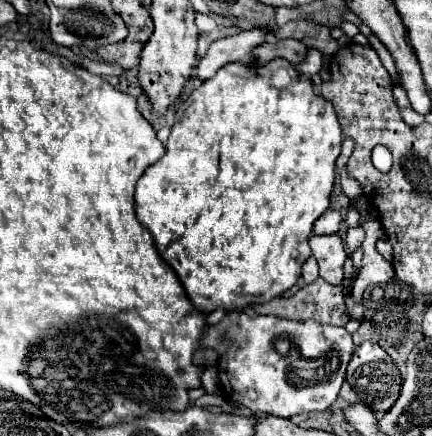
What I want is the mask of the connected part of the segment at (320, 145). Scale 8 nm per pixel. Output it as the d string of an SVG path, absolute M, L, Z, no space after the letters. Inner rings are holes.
M275 59L275 61L267 63L265 67L245 65L245 63L229 63L229 65L221 67L221 71L217 71L215 77L203 81L187 99L183 99L177 105L175 125L173 125L169 141L165 145L165 149L167 149L165 155L155 165L151 165L145 171L145 175L137 181L135 211L137 211L137 219L139 219L139 211L141 211L141 223L151 231L159 255L173 267L173 271L177 271L177 277L181 279L181 283L187 291L187 297L197 307L197 311L205 311L205 313L211 313L215 309L243 311L247 307L261 305L261 303L267 303L267 301L283 295L299 281L301 265L311 257L311 247L307 241L313 235L313 223L329 207L329 195L331 195L333 183L335 183L335 161L341 153L341 141L343 141L341 125L337 121L337 115L335 115L331 103L321 99L317 93L313 93L311 81L307 77L299 75L295 71L295 67L285 59ZM273 75L275 78L289 76L291 81L287 87L273 87L273 83L271 83Z

